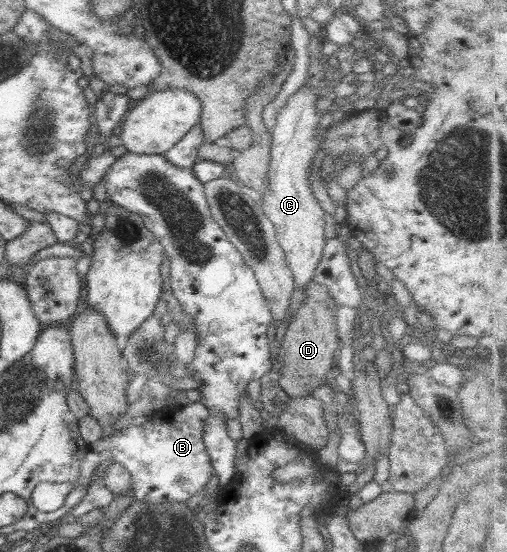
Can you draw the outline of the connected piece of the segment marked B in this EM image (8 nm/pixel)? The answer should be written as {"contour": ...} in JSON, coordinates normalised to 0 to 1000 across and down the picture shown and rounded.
{"contour":[[[393,728],[363,730],[363,736],[329,734],[318,748],[302,754],[300,768],[258,770],[239,781],[223,781],[176,806],[176,821],[158,837],[152,875],[79,871],[59,897],[63,915],[87,928],[120,920],[138,888],[150,877],[174,882],[189,844],[215,832],[245,844],[258,861],[264,908],[288,917],[320,917],[327,909],[363,911],[402,886],[422,855],[400,801],[402,772],[412,755],[414,746]]]}

